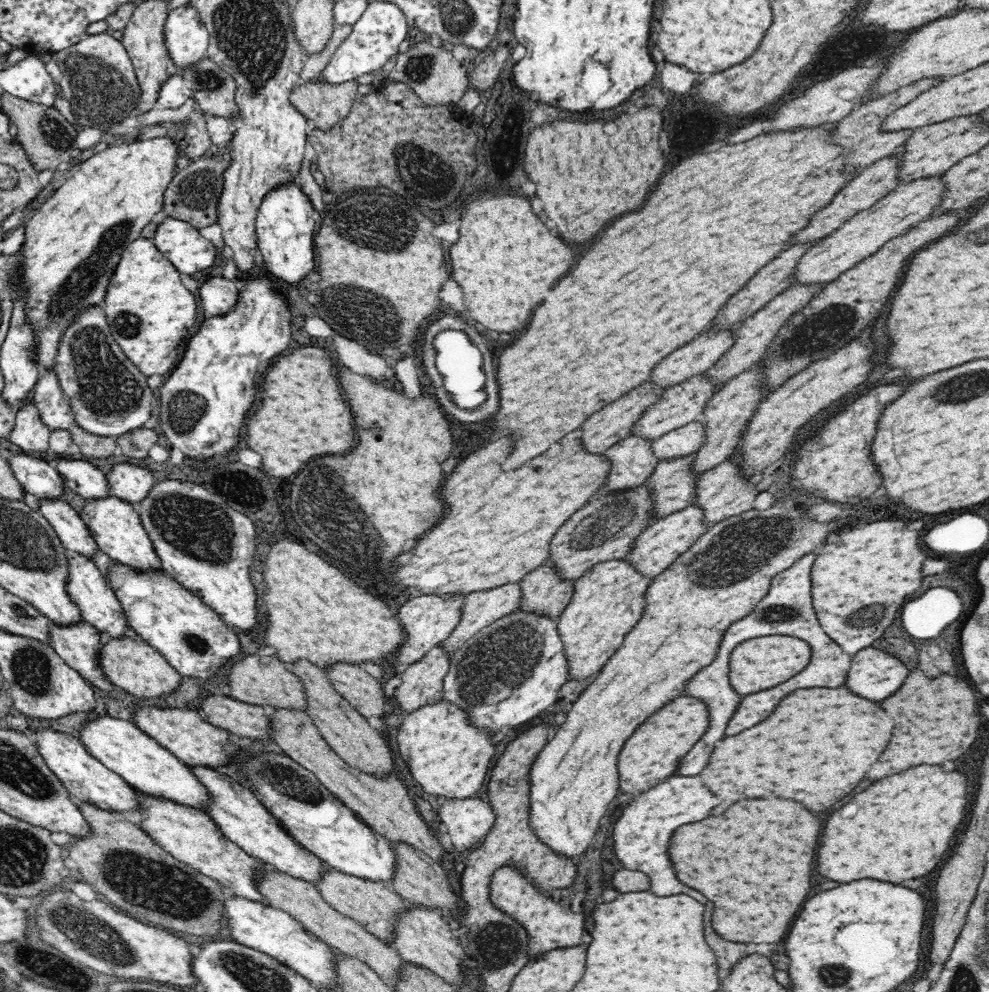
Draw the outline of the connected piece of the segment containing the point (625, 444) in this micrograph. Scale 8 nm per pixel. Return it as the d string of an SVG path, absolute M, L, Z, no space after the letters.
M629 435L603 451L611 467L598 494L612 494L643 484L660 462L651 451L652 440Z

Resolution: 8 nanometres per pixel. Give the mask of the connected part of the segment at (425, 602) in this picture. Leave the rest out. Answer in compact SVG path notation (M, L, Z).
M424 594L408 600L402 608L398 608L396 615L405 632L405 639L399 644L395 652L394 664L412 664L419 661L436 645L442 644L456 628L461 617L466 594L452 594L452 596L436 596Z

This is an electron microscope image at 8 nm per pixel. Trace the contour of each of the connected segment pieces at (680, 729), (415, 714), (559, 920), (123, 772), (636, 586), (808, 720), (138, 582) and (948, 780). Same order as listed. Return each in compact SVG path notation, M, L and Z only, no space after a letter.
M678 696L656 714L652 714L628 738L618 757L619 790L622 798L626 798L634 790L646 792L670 778L678 766L678 756L686 756L706 730L708 710L702 702L690 696Z
M441 699L436 704L426 704L411 711L398 730L396 742L398 742L398 754L400 760L408 765L412 776L416 782L422 786L426 794L439 796L441 801L450 798L468 798L473 796L482 788L486 774L490 770L490 760L494 758L496 745L493 744L493 732L482 730L469 722L467 712L464 712L459 706L446 702Z
M502 866L495 870L489 887L490 902L525 928L529 938L529 958L540 957L544 952L556 948L570 948L582 944L580 940L584 934L584 914L574 914L568 908L569 904L563 905L560 901L554 901L550 894L541 892L515 866Z
M110 715L85 720L79 738L79 742L92 757L134 788L198 810L206 810L210 806L211 796L206 787L192 775L190 766L186 766L172 752L156 743L156 740L142 732L134 722Z
M625 558L600 562L573 582L572 600L557 620L557 631L568 661L569 680L595 676L620 648L624 636L644 612L644 595L652 578L636 572Z
M844 686L796 690L788 694L776 706L776 712L772 712L772 716L768 716L764 722L736 736L726 736L716 744L706 768L700 772L704 786L722 800L718 808L712 810L712 814L724 812L728 806L736 804L738 800L764 798L764 794L798 800L808 810L816 810L816 812L826 810L834 802L844 798L852 788L850 786L852 782L844 780L842 776L852 768L868 766L870 762L874 762L880 756L880 752L884 752L888 740L892 738L892 728L894 728L894 720L878 704L852 694Z
M115 561L108 569L107 583L120 601L130 630L155 648L180 674L204 682L240 654L240 641L234 629L166 571L140 571Z
M916 766L902 774L882 778L864 792L856 794L840 810L830 814L824 824L816 854L818 872L836 882L872 878L900 884L904 880L920 878L942 862L944 852L950 848L950 840L956 836L958 826L966 820L968 808L968 782L960 772L944 772L940 766Z

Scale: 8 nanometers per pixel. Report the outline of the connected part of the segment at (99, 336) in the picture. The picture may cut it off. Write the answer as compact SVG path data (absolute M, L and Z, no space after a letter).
M100 306L86 307L64 330L53 368L64 395L69 398L75 422L84 431L116 440L125 432L142 428L153 414L152 402L157 400L154 390L148 387L147 377L114 341Z

